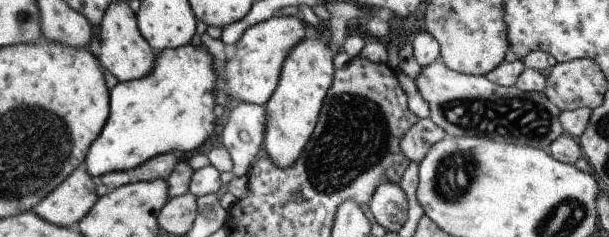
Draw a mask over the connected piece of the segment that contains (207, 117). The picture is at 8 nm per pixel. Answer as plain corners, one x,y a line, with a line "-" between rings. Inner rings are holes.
186,44
179,48
168,48
156,52
154,68
148,76
118,82
110,90
110,118
106,122
102,134
93,142
86,155
86,170
98,181
100,176
108,172
124,172
144,164
150,158
167,152
196,152
200,144
214,132
216,116
212,114
214,108
214,94
216,92
216,74
212,70
212,56
206,46

